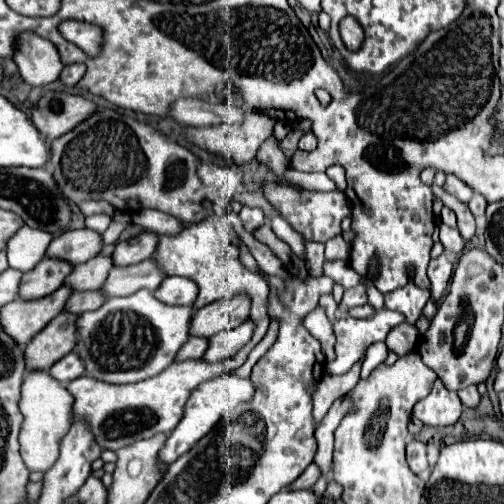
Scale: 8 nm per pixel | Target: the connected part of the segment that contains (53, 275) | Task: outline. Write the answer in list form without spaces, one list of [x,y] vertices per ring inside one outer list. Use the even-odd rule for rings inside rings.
[[[44,258],[38,262],[36,268],[22,276],[20,284],[20,298],[22,300],[36,300],[48,296],[48,292],[58,290],[66,276],[72,272],[72,264],[58,260],[58,258]]]

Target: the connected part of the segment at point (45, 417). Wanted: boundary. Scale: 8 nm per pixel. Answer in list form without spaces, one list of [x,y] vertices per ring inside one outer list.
[[[30,370],[24,384],[22,384],[22,396],[20,396],[20,412],[24,416],[22,430],[20,430],[20,452],[26,462],[26,466],[34,470],[46,472],[52,468],[58,456],[58,442],[72,426],[72,406],[74,396],[70,396],[68,388],[60,384],[56,378],[52,378],[46,370]]]

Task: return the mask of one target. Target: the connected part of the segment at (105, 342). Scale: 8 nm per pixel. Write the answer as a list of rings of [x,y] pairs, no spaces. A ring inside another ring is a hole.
[[[138,290],[122,298],[110,298],[102,308],[84,312],[78,318],[80,336],[76,352],[80,354],[86,372],[96,380],[130,384],[158,376],[174,362],[178,350],[190,338],[188,332],[194,312],[194,306],[160,304],[148,290]]]

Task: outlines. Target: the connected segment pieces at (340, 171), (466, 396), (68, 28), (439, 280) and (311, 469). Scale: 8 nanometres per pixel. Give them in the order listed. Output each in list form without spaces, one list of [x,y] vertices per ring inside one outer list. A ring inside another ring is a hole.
[[[330,166],[326,170],[326,174],[336,184],[336,188],[340,188],[340,192],[346,190],[346,178],[344,178],[344,168],[342,166]]]
[[[464,388],[458,392],[458,396],[460,396],[462,404],[468,408],[478,408],[478,404],[480,404],[480,394],[476,388]]]
[[[66,20],[60,24],[60,34],[66,40],[80,46],[90,56],[96,56],[100,48],[100,28],[92,28],[90,24],[78,20]]]
[[[446,252],[440,254],[438,258],[430,260],[430,266],[428,266],[428,278],[432,282],[432,298],[438,302],[442,296],[444,296],[444,290],[448,286],[448,280],[452,276],[452,270],[454,270],[454,264],[448,260]]]
[[[310,464],[302,474],[300,474],[300,480],[296,480],[290,488],[292,490],[310,490],[322,476],[322,470],[316,466],[316,464]]]

